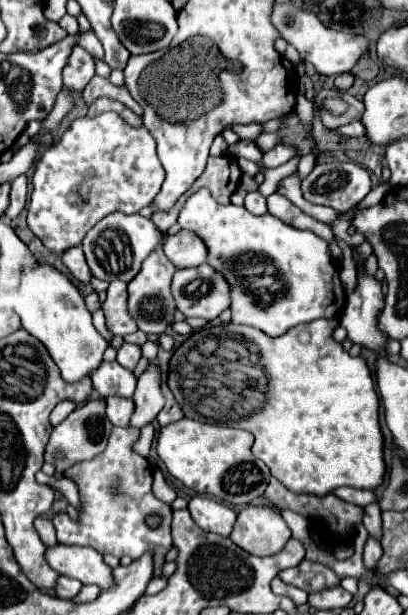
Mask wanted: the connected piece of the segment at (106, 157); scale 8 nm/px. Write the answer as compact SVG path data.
M102 113L94 119L76 119L62 139L48 147L36 163L32 177L32 195L28 207L28 227L52 253L62 255L70 247L78 247L84 235L104 215L110 213L138 213L150 205L164 181L164 167L156 155L156 143L146 127L130 127L118 113Z

